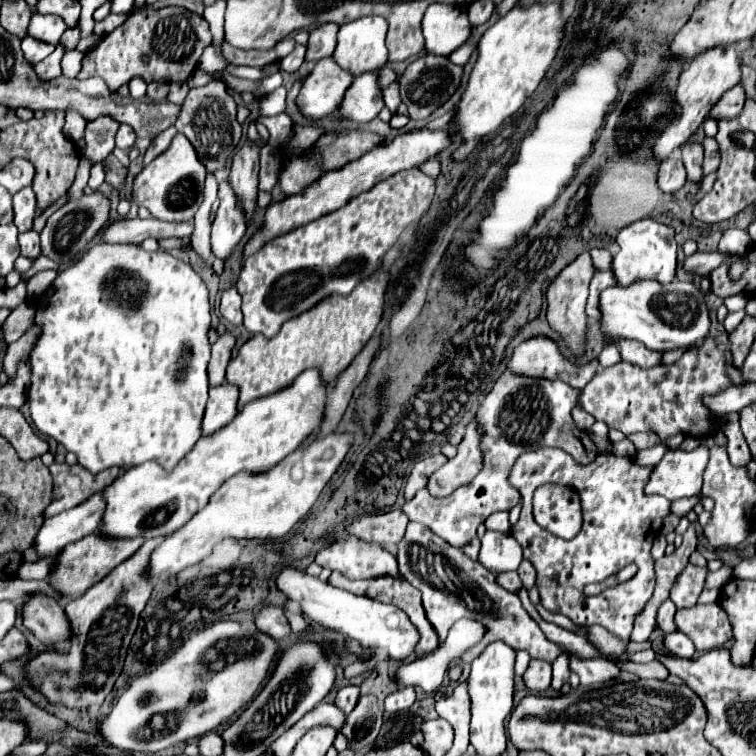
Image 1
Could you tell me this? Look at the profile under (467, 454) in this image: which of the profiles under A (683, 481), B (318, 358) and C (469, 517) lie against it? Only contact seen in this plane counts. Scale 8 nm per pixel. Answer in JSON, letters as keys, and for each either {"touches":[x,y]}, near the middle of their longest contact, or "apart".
{"A":"apart","B":"apart","C":{"touches":[476,473]}}

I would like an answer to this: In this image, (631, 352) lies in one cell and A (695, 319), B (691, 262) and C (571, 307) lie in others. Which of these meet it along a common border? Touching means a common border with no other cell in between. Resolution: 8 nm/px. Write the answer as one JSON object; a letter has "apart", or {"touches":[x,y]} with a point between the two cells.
{"A":{"touches":[640,343]},"B":"apart","C":"apart"}

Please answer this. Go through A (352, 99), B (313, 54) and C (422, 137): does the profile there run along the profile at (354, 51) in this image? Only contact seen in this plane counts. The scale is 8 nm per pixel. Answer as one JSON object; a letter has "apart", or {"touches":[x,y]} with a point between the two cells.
{"A":{"touches":[365,72]},"B":{"touches":[336,40]},"C":"apart"}

